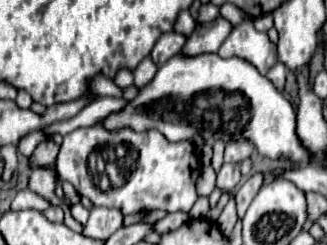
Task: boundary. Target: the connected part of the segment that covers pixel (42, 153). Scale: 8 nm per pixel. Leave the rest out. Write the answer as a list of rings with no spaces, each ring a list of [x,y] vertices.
[[[56,140],[40,142],[36,146],[36,150],[32,152],[32,156],[28,158],[30,168],[34,168],[34,166],[52,166],[56,162],[58,150],[60,150],[60,142],[56,142]]]

